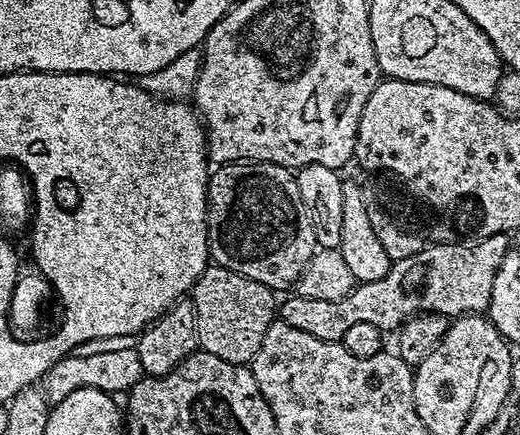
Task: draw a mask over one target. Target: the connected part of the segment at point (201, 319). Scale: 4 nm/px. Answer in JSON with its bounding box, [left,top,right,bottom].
[191,263,279,365]

